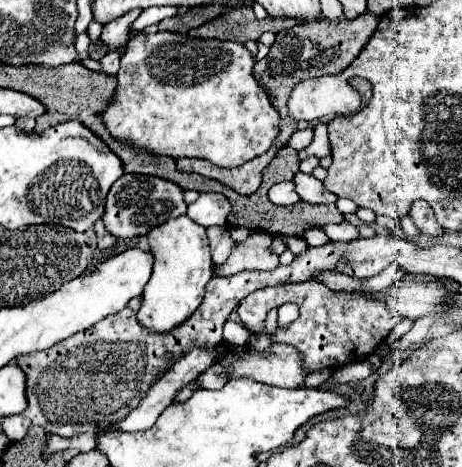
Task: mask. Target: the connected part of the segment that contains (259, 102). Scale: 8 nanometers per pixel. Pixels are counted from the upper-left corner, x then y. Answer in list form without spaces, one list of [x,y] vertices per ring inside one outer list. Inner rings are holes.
[[[139,33],[135,35],[127,45],[125,45],[125,53],[121,57],[121,69],[117,73],[117,89],[113,99],[107,103],[105,111],[101,113],[101,121],[105,123],[107,131],[123,145],[131,145],[137,151],[143,153],[151,153],[157,157],[199,157],[199,159],[207,159],[217,167],[239,167],[245,161],[263,155],[269,147],[273,147],[277,135],[279,135],[279,111],[269,103],[269,95],[265,95],[265,91],[257,85],[257,81],[251,75],[251,67],[255,65],[255,59],[251,57],[251,53],[245,49],[245,45],[241,43],[233,43],[233,41],[217,41],[217,39],[195,39],[189,35],[181,35],[181,33],[153,33],[153,35],[145,35]]]

